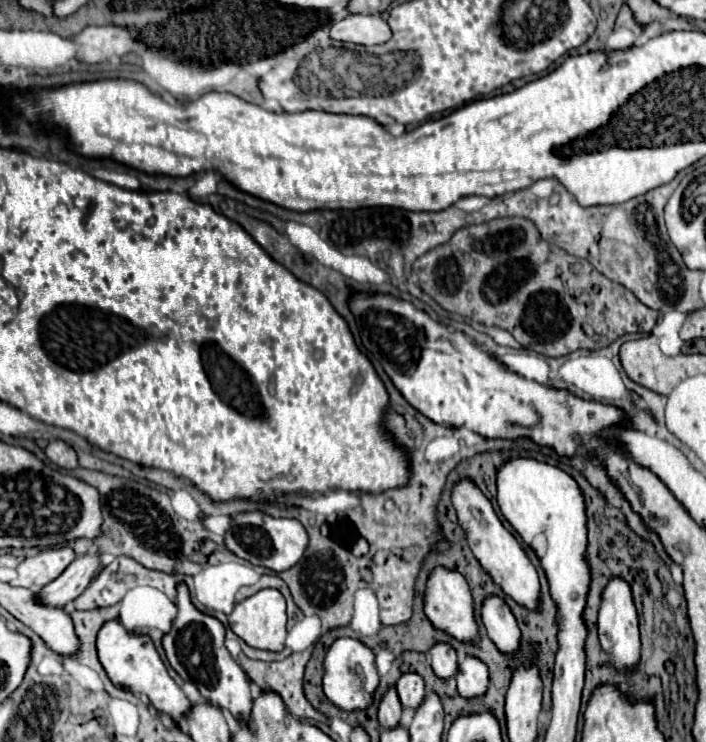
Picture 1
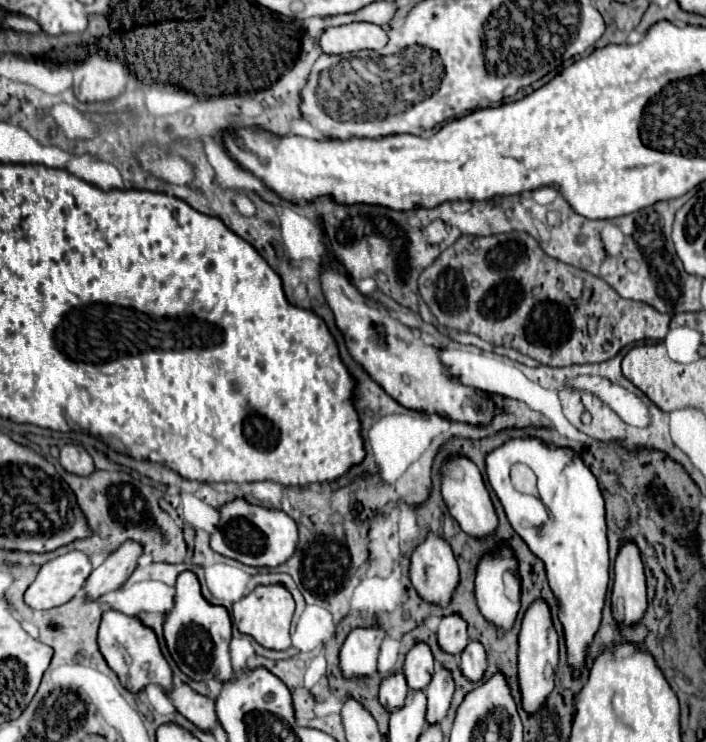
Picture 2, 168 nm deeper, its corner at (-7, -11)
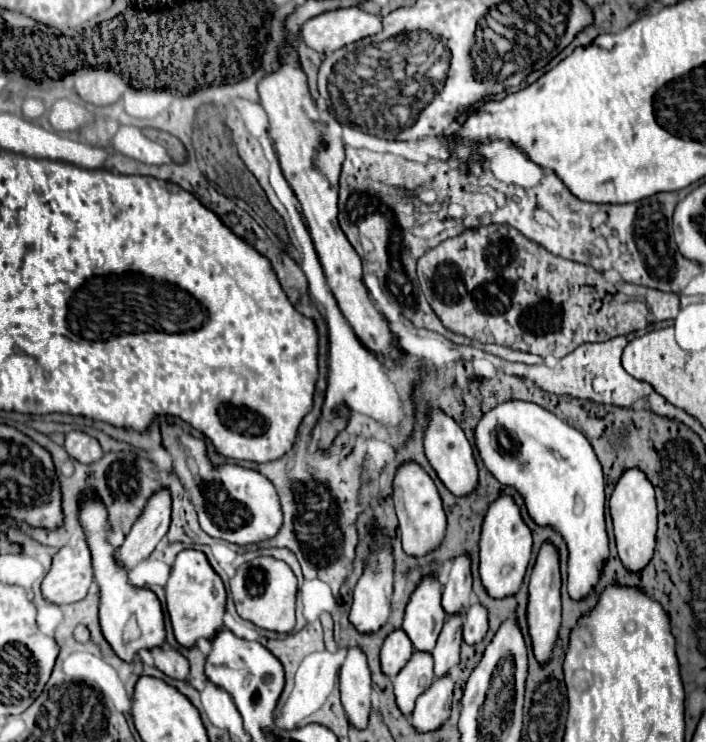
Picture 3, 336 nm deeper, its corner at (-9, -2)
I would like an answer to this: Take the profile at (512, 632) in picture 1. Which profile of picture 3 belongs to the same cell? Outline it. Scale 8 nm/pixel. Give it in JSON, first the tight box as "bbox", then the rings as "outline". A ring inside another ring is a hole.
{"bbox":[480,496,532,598],"outline":[[[502,496],[498,498],[498,502],[494,502],[484,518],[482,524],[482,534],[480,534],[480,580],[482,586],[486,588],[486,592],[492,598],[508,598],[514,596],[524,580],[528,562],[530,562],[530,548],[532,548],[532,532],[528,530],[528,526],[524,524],[518,506],[514,504],[514,500],[510,496]]]}

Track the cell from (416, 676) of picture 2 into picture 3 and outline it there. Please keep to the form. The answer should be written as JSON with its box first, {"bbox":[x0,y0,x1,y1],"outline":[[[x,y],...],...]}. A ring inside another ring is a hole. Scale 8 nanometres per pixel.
{"bbox":[402,578,446,650],"outline":[[[424,578],[406,606],[406,616],[402,624],[414,650],[434,650],[444,618],[446,614],[440,604],[440,584],[434,578]]]}

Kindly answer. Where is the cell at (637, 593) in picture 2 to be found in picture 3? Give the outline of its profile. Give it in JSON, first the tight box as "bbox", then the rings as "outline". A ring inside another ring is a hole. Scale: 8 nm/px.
{"bbox":[610,470,656,574],"outline":[[[626,470],[618,480],[612,498],[610,498],[610,514],[614,522],[614,536],[618,546],[618,556],[628,572],[640,574],[654,554],[654,536],[656,536],[656,502],[654,488],[646,482],[646,476],[640,470]]]}

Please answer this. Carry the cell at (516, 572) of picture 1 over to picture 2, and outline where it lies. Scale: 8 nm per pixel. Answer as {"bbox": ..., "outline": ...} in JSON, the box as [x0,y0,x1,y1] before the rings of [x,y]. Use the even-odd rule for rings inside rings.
{"bbox":[440,455,498,537],"outline":[[[454,455],[454,457],[446,457],[442,467],[440,467],[440,475],[442,475],[442,497],[444,503],[450,511],[450,515],[460,523],[460,527],[472,535],[472,537],[486,537],[490,533],[496,531],[498,527],[498,517],[494,513],[488,489],[484,485],[484,479],[478,471],[478,467],[464,455]]]}

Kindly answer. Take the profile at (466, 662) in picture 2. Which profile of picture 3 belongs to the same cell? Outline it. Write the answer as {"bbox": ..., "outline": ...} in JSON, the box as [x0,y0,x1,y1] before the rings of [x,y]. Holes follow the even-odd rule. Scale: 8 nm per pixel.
{"bbox":[464,604,488,646],"outline":[[[472,604],[470,610],[464,614],[464,642],[468,646],[474,646],[484,640],[488,632],[488,616],[486,608],[482,604]]]}

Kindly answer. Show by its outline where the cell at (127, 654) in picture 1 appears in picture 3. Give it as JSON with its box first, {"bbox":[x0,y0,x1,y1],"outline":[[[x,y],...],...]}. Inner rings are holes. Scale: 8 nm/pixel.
{"bbox":[80,492,166,662],"outline":[[[86,492],[86,500],[80,510],[80,520],[84,530],[88,532],[88,544],[92,552],[92,568],[94,580],[100,586],[100,628],[112,650],[124,662],[132,662],[140,650],[154,650],[164,648],[166,644],[166,630],[164,630],[164,616],[160,602],[154,592],[134,588],[128,584],[126,570],[118,566],[114,548],[106,540],[108,522],[106,522],[106,508]]]}

